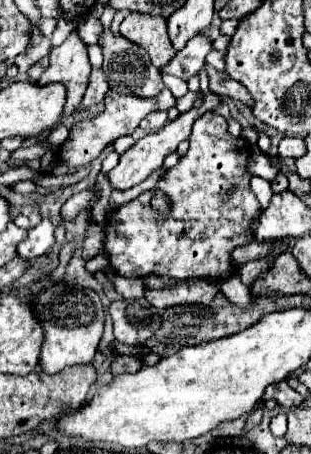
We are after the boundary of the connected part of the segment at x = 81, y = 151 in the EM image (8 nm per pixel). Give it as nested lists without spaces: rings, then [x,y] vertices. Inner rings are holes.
[[[167,88],[159,96],[155,96],[153,100],[137,100],[135,96],[125,96],[125,94],[109,90],[105,94],[105,110],[103,110],[103,114],[99,114],[95,118],[85,118],[85,120],[77,122],[75,126],[71,126],[69,138],[57,150],[57,160],[59,160],[59,164],[65,164],[67,168],[85,166],[91,160],[95,160],[117,138],[133,134],[133,130],[139,126],[139,122],[145,118],[145,114],[149,114],[153,110],[169,110],[173,106],[175,106],[175,98],[171,96],[171,92]]]

